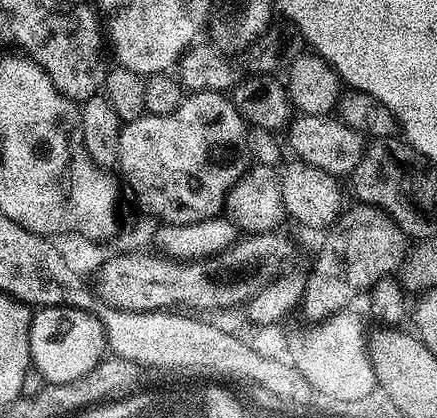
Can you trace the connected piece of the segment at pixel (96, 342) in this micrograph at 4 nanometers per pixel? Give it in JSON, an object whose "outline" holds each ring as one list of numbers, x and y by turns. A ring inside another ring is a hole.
{"outline":[[78,308,34,311,29,331,29,358,35,372,50,384,69,383,92,371,106,355,105,331,96,314]]}

